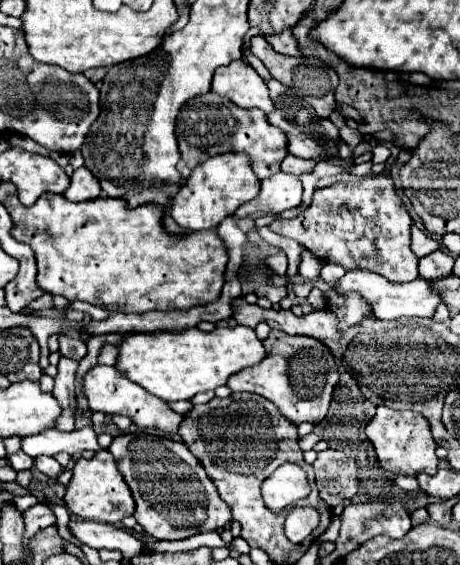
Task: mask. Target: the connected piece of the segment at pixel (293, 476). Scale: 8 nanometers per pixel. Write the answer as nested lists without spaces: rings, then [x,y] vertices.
[[[284,463],[262,482],[261,494],[272,513],[282,513],[310,495],[310,483],[300,465]]]

